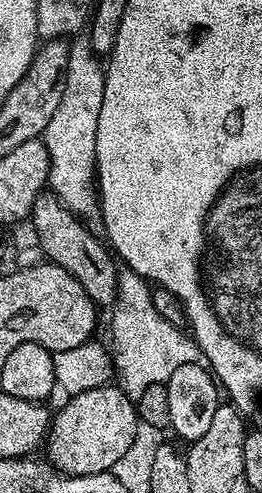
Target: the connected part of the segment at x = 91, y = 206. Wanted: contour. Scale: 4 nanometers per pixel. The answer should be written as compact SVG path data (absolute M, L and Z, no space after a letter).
M85 41L74 42L70 47L68 72L64 96L48 120L44 141L50 161L49 189L78 217L87 230L94 232L101 227L102 210L98 206L96 185L96 124L100 120L100 104L104 104L106 72L99 55Z

